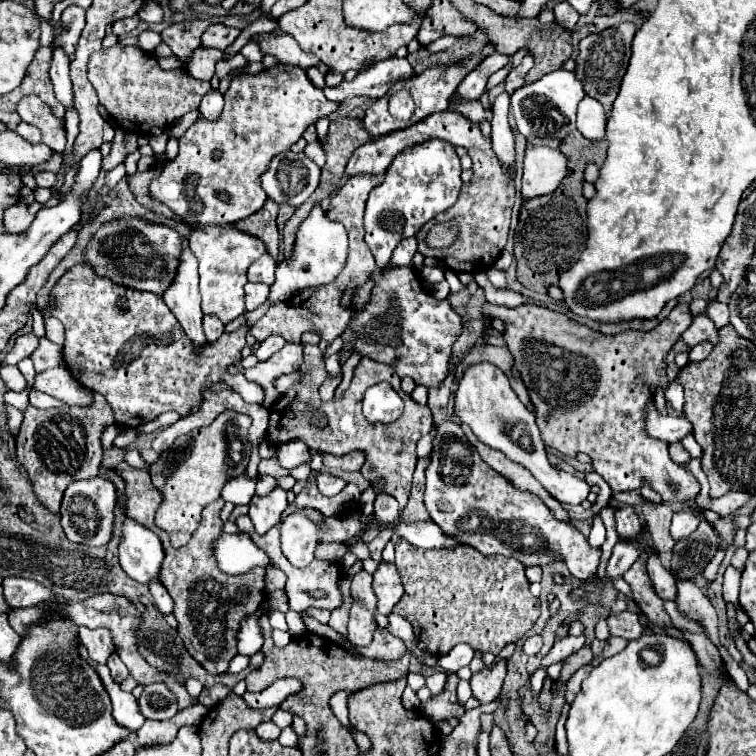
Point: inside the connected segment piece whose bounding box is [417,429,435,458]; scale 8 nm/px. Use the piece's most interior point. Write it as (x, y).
(424, 446)

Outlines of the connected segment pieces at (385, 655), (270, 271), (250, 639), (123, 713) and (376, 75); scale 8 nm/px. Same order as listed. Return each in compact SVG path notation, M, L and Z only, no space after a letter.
M376 628L374 632L374 642L372 646L366 646L366 648L358 648L358 652L366 658L372 658L372 660L382 660L382 662L388 662L388 660L398 660L406 654L406 644L388 634L388 630L382 630L382 628Z
M262 254L254 264L250 264L248 280L264 282L270 286L274 282L274 272L276 272L276 260L272 260L268 254Z
M264 600L254 614L240 620L240 628L238 628L238 634L236 634L240 654L252 656L262 648L262 628L258 624L258 618L266 612L268 612L268 600Z
M78 644L78 654L82 656L82 660L88 660L88 664L98 672L100 680L104 682L104 688L106 688L106 692L108 692L110 698L112 698L112 708L114 708L114 718L116 718L116 722L136 732L136 730L144 724L144 720L146 720L146 718L142 716L140 708L138 708L138 700L136 700L132 694L122 692L120 686L112 680L108 666L106 666L106 664L94 664L82 644Z
M390 58L374 64L372 68L358 72L352 80L342 80L338 86L324 88L324 94L332 102L344 102L354 96L370 96L370 98L382 98L390 86L394 86L398 80L410 78L414 72L406 58Z

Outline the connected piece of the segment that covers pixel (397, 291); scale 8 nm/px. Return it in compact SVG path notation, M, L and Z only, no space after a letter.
M390 266L372 278L376 282L372 290L372 298L366 304L366 308L354 312L346 332L342 334L344 342L354 344L354 352L358 352L360 356L370 356L374 360L394 366L400 378L412 376L416 384L422 384L426 388L436 388L446 378L452 344L462 332L462 318L452 310L448 300L436 300L428 290L420 288L420 280L410 266L402 266L402 268Z

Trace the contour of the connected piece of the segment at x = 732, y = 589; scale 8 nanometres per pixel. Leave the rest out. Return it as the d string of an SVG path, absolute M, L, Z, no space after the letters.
M728 566L724 572L724 602L726 604L738 604L738 592L740 592L740 570Z

